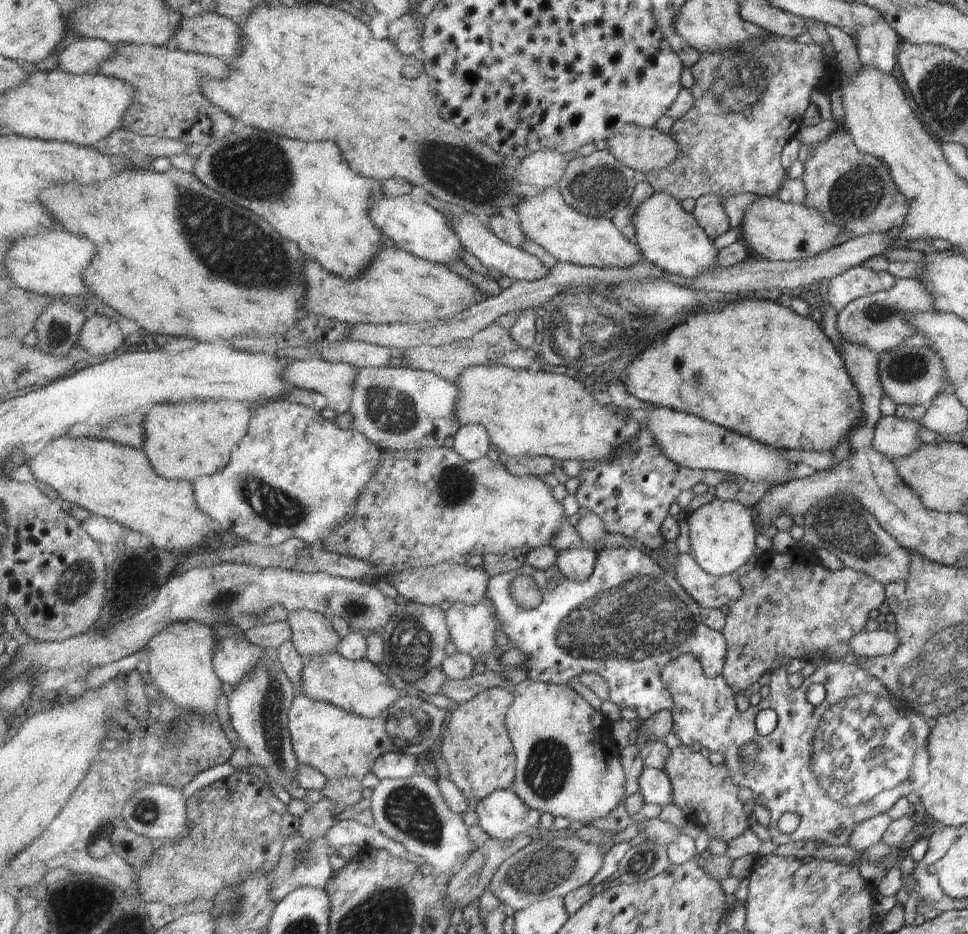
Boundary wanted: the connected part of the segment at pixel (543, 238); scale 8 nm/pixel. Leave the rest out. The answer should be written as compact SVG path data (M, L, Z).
M547 187L534 196L522 198L514 208L513 220L531 242L535 242L556 260L582 267L630 267L645 257L637 242L627 240L621 230L605 217L590 217L566 203L556 187Z

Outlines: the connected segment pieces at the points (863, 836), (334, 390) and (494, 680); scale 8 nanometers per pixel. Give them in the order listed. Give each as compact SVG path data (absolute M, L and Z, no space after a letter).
M885 813L862 820L851 829L846 844L851 850L862 852L881 840L889 823L890 818Z
M291 359L286 368L286 380L291 385L324 394L336 414L345 414L351 408L357 374L357 367L323 359Z
M487 671L480 675L475 675L470 679L455 680L447 679L441 687L440 694L449 698L452 706L471 700L476 694L493 687L515 688L504 680L495 671Z

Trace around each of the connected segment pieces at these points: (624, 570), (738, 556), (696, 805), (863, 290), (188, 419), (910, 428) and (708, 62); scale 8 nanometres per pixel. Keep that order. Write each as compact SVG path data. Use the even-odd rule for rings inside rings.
M615 547L604 548L598 552L598 559L596 560L595 570L592 575L585 580L575 580L567 578L561 569L556 565L551 565L546 569L536 569L525 563L521 568L516 571L503 573L490 578L489 586L486 592L489 599L493 602L494 608L498 613L498 619L502 622L503 632L506 635L504 640L511 642L513 648L520 650L525 656L526 661L523 663L523 668L527 672L527 678L536 681L542 681L543 683L567 685L567 682L575 676L581 676L583 673L597 673L600 674L610 686L610 700L614 702L620 709L621 708L633 708L636 711L636 716L642 721L649 720L655 714L655 712L661 712L662 710L671 710L674 706L674 700L670 696L669 690L667 690L665 683L662 681L662 670L673 660L678 659L681 655L691 655L700 665L705 676L712 677L717 676L722 671L726 656L726 640L721 632L717 632L707 628L697 616L695 610L698 609L699 604L692 599L692 596L683 588L682 584L679 584L677 577L673 572L663 570L659 568L659 565L637 548L633 547ZM527 575L532 576L535 582L542 590L542 601L539 606L534 609L525 610L520 607L518 603L513 600L510 595L511 582L518 576ZM554 580L556 585L551 588L547 582Z
M716 499L702 504L691 512L688 518L690 526L691 556L711 576L730 575L743 566L753 554L755 524L749 509L737 501Z
M683 744L675 747L666 758L666 769L664 770L673 781L674 804L681 809L688 819L698 825L711 839L720 838L727 842L747 829L747 817L743 816L741 808L744 802L738 798L739 786L733 784L730 773L726 771L724 764L711 765L707 761L704 752L694 753L691 747Z
M857 265L829 279L827 288L822 293L821 304L829 304L839 312L852 300L867 296L869 293L889 290L894 285L894 280L895 278L887 271L873 272Z
M193 400L193 404L157 403L145 417L146 442L141 450L150 458L155 472L168 479L193 482L200 476L209 476L223 470L231 460L234 448L250 430L252 410L250 404L233 401Z
M893 415L879 417L875 423L871 446L886 459L907 456L923 443L917 438L919 421L904 421Z
M771 35L768 39L751 39L715 53L700 53L690 71L694 104L689 114L668 132L676 141L679 140L681 156L664 169L645 173L643 179L655 192L669 193L679 202L685 198L695 200L703 195L720 197L751 192L759 197L775 194L786 179L786 171L779 164L781 148L803 126L802 118L810 103L811 90L828 86L825 84L827 76L835 79L834 71L822 61L821 47L813 42L804 45L795 39Z

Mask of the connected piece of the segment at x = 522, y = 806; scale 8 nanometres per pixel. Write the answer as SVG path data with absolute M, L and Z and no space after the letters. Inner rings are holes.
M499 789L472 806L480 827L493 838L508 841L518 834L537 837L541 832L541 813L527 806L511 789Z

